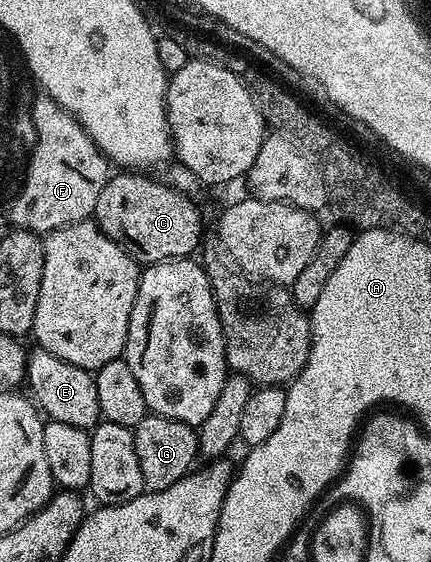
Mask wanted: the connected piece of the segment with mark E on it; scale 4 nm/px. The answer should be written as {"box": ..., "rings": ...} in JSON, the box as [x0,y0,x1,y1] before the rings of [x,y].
{"box":[25,348,101,432],"rings":[[[35,348],[28,353],[25,386],[36,407],[52,422],[73,424],[73,428],[90,432],[101,421],[94,373],[77,368],[77,364],[68,364],[61,356],[53,356],[53,352]]]}

